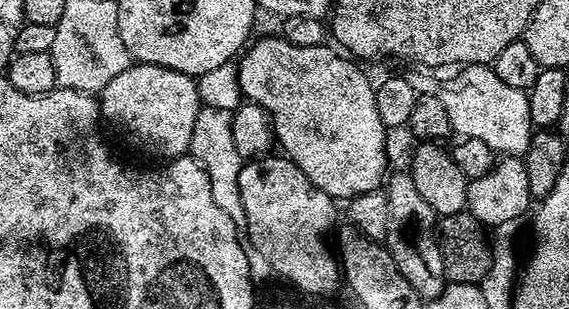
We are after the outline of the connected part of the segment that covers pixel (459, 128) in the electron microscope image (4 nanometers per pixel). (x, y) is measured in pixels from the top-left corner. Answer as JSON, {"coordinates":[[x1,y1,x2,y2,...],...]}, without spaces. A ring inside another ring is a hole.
{"coordinates":[[467,64,464,65,460,70,454,71,454,74,450,80,441,80,437,84,436,91,439,93,441,101,443,102,443,110,447,110,447,118,451,122,453,132,461,138,479,138,483,142,487,142,487,146,493,148,494,153,504,154,506,156,516,156,518,158,524,157,527,146,531,142,531,138,534,134,533,119,531,118,531,110,529,109,529,97,526,93,515,90,515,86,507,86,507,82,502,82,499,78,499,74,495,74,492,67,483,64]]}

